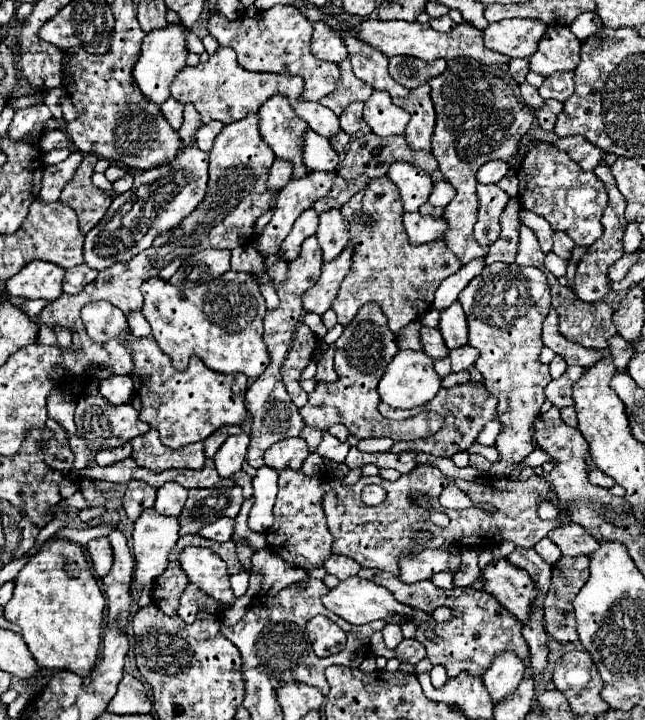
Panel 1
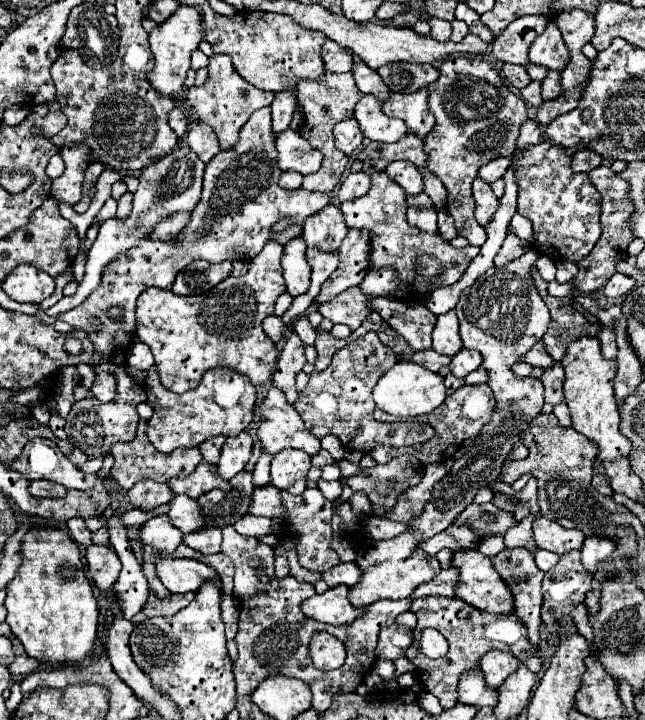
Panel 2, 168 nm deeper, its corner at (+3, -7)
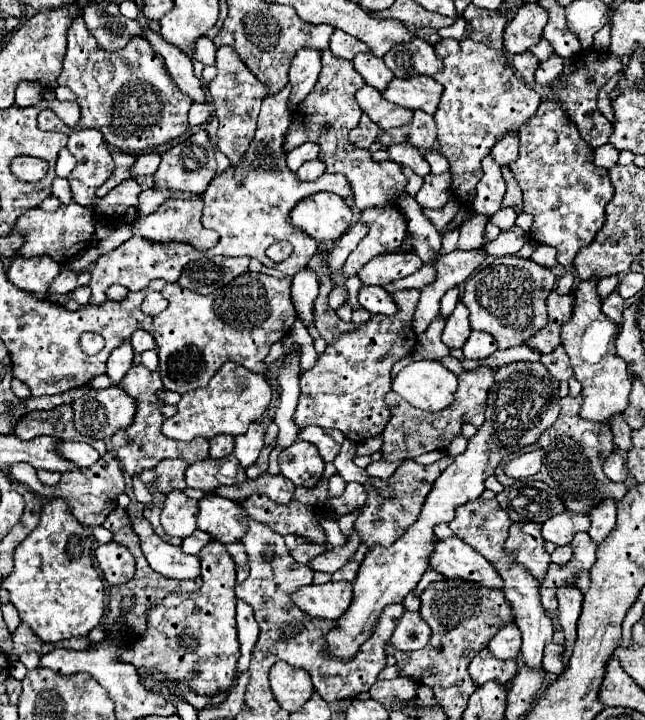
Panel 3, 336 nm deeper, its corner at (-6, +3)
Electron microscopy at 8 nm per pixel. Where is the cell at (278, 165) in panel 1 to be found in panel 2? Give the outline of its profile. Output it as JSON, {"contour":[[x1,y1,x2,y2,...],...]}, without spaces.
{"contour":[[283,172,283,174,281,174,281,180,279,180,279,184,281,184,283,188,287,188,287,190,297,190,297,188,301,188,301,182,303,182,303,176,301,176,299,172]]}

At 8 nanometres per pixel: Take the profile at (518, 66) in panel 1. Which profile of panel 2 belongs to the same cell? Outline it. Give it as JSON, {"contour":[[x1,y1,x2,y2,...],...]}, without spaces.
{"contour":[[503,64,503,74,507,76,507,80,517,88,517,90,521,90,521,88,525,88,529,82,531,82,531,78,529,78,529,74,527,74,527,70,525,70,525,66,515,66,515,64]]}

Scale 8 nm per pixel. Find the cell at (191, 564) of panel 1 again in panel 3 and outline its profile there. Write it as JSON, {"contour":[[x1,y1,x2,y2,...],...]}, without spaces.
{"contour":[[136,518,132,522,134,532,140,538,142,552,148,564,166,578,172,580,192,580,200,576,200,558,192,554,184,554,178,546,172,546,160,540,152,526,144,518]]}

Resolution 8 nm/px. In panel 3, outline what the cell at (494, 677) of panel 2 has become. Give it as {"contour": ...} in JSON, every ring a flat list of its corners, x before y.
{"contour":[[514,622,506,624,490,642,488,642,488,650,492,652,492,656,496,656,498,660,516,660,520,654,520,644,522,644,522,636,520,630]]}

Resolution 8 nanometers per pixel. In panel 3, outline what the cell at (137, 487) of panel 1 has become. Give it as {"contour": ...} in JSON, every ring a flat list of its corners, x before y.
{"contour":[[164,460,160,462,154,470,156,470,156,480,152,482,152,486,160,492,160,494,168,494,172,490,184,490,186,482,184,482,184,470,188,468,188,462,184,460]]}

